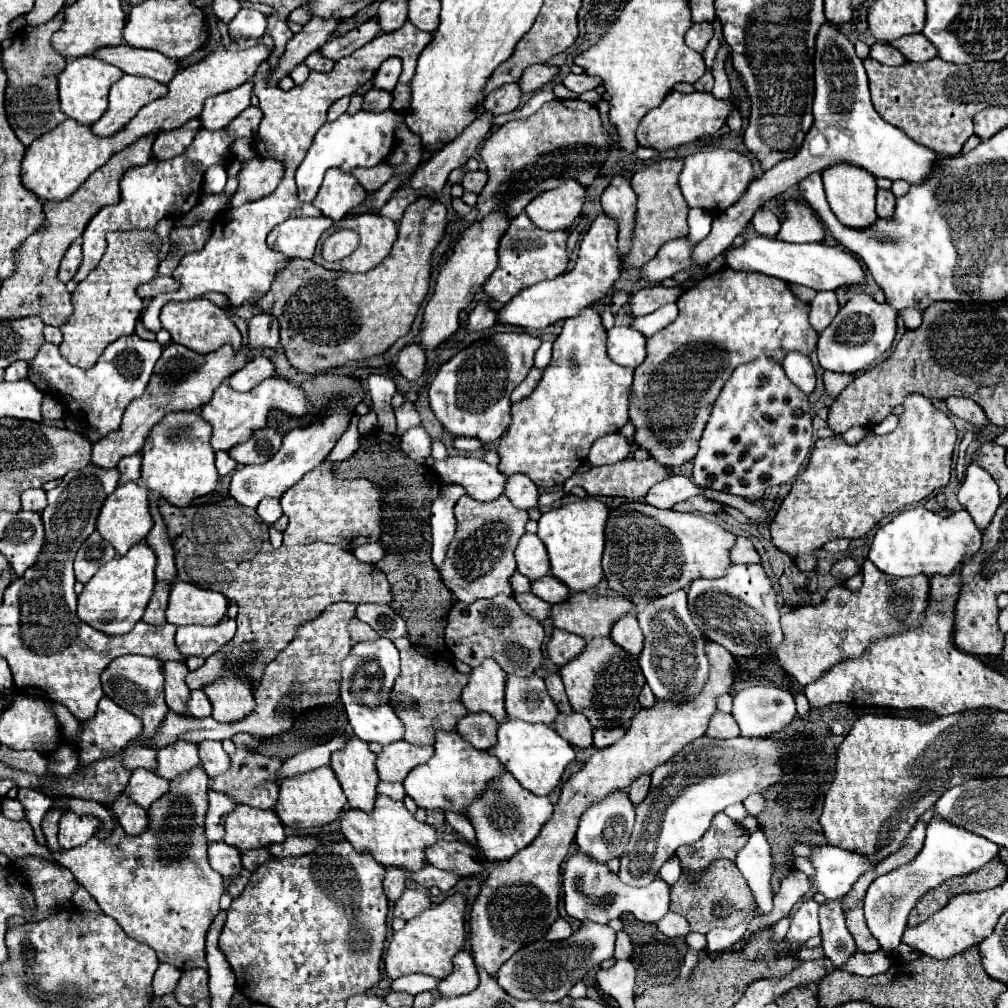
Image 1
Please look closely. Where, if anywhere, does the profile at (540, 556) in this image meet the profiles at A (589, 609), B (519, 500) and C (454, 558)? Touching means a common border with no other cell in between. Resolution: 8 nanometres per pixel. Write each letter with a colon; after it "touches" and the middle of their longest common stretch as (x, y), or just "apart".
A: apart
B: apart
C: touches (515, 549)

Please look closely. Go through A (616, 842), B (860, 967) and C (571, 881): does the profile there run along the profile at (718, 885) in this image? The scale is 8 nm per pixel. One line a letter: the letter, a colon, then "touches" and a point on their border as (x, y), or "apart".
A: apart
B: apart
C: touches (669, 898)

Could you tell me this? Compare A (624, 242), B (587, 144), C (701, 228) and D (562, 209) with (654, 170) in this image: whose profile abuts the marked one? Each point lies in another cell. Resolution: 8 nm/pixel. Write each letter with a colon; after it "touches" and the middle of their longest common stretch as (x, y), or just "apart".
A: touches (634, 218)
B: apart
C: touches (687, 222)
D: apart

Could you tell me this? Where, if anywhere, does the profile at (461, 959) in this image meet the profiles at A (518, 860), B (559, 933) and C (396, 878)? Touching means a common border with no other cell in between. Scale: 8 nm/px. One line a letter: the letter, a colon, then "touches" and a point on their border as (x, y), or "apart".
A: touches (474, 960)
B: apart
C: apart

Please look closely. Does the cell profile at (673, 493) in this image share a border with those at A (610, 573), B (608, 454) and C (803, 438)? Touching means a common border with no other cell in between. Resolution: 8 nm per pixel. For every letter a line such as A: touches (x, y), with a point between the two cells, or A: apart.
A: touches (656, 506)
B: apart
C: touches (696, 484)

